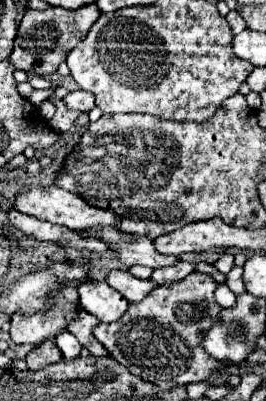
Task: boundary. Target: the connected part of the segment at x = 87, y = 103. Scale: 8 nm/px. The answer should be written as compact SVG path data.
M76 89L76 91L70 91L64 99L64 105L72 111L80 111L80 113L88 113L92 107L94 107L94 95L92 93L86 93L84 89Z

